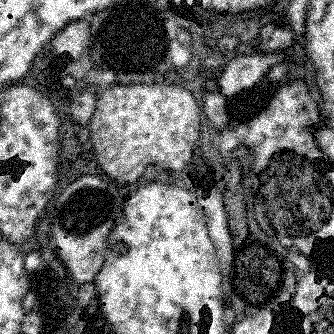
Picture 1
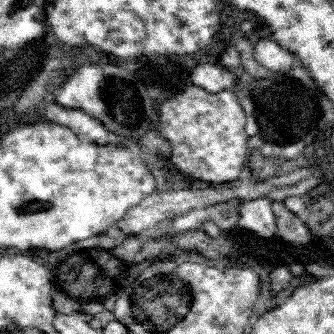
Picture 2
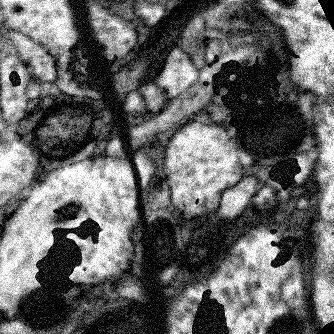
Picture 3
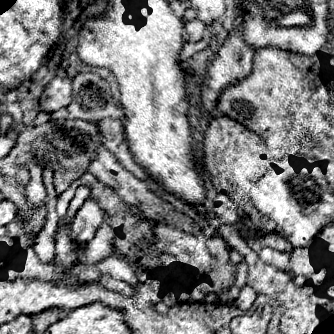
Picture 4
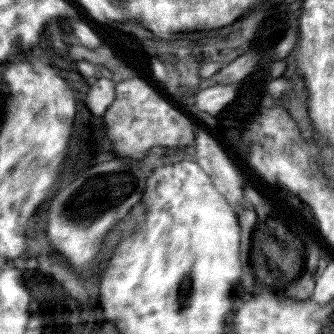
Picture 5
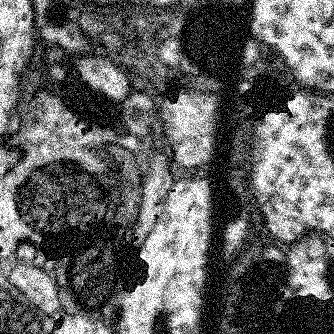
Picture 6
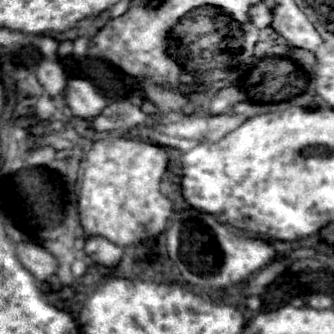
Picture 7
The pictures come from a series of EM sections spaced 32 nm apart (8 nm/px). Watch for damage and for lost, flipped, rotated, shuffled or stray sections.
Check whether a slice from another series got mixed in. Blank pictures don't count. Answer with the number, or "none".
4

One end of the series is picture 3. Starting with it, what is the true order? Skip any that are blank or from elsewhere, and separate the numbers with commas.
3, 2, 5, 7, 6, 1

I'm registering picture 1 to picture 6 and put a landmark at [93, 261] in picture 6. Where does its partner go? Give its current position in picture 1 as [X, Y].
[260, 258]

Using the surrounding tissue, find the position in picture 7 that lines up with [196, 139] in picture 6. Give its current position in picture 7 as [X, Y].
[134, 163]

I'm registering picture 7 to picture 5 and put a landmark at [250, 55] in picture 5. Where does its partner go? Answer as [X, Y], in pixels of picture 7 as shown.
[43, 72]

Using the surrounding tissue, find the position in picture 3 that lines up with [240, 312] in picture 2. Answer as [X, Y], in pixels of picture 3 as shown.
[100, 18]

